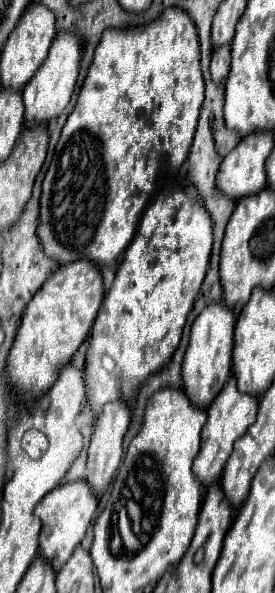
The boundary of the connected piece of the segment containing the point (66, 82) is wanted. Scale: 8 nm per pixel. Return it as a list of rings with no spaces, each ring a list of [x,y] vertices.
[[[71,32],[57,34],[57,38],[51,44],[47,60],[41,64],[39,72],[35,72],[35,76],[23,88],[25,128],[33,128],[37,124],[47,124],[49,120],[57,118],[65,110],[65,106],[69,104],[73,90],[75,90],[75,82],[77,82],[77,74],[79,74],[79,62],[81,62],[79,38],[71,36]]]

